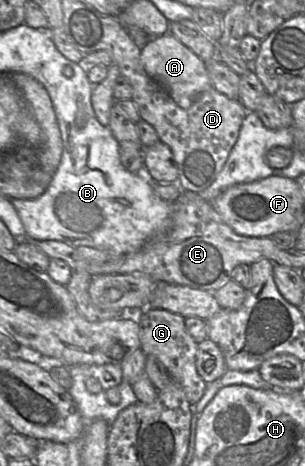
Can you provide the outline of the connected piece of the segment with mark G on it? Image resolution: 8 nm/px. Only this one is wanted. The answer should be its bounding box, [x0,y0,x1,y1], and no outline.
[140,308,207,407]

